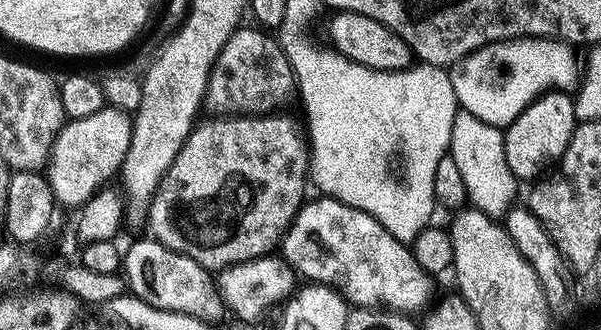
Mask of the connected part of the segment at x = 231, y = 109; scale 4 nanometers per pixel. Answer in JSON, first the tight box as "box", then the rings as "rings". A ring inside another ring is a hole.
{"box":[207,26,297,117],"rings":[[[240,26],[228,36],[207,78],[207,90],[219,98],[223,110],[220,112],[235,117],[263,117],[278,112],[297,91],[295,70],[289,65],[278,38],[266,30],[251,27]]]}

